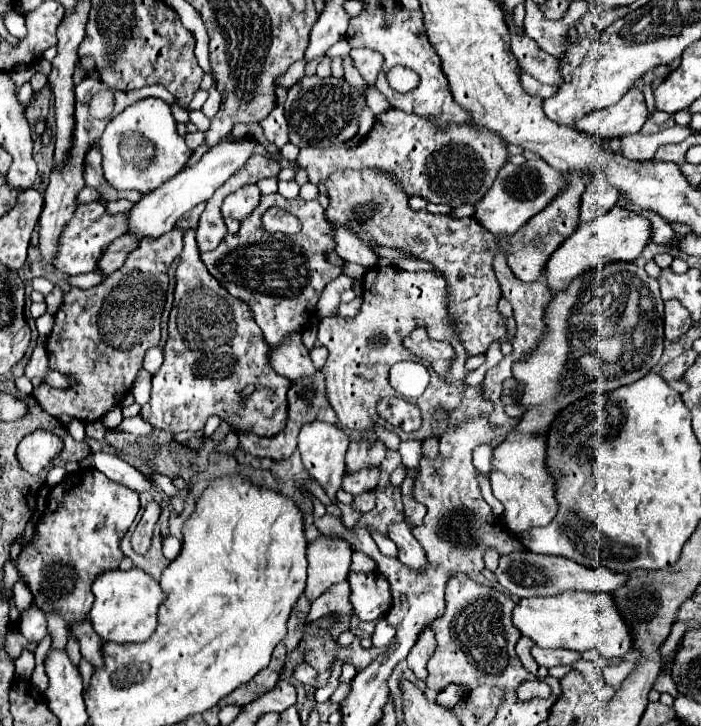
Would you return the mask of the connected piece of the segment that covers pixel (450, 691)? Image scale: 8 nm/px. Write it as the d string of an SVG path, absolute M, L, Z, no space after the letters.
M448 685L442 693L438 693L438 705L450 709L450 707L452 707L456 701L460 701L464 695L466 695L464 687L460 687L460 685Z

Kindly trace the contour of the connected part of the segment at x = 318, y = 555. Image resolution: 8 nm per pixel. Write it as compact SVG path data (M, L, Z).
M320 535L314 543L308 545L308 585L306 599L318 599L330 585L344 581L350 569L350 547L336 537Z

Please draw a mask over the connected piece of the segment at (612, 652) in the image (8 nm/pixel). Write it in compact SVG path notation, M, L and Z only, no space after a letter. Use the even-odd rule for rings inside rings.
M570 591L554 597L520 599L514 607L514 627L540 647L562 647L574 651L598 649L602 657L622 657L632 651L632 633L624 625L624 617L616 613L616 601L608 593Z

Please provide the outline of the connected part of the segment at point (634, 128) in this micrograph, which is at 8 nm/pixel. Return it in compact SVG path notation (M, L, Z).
M636 87L608 109L596 109L576 121L576 129L594 137L622 137L628 133L638 133L648 119L648 107L644 93Z

